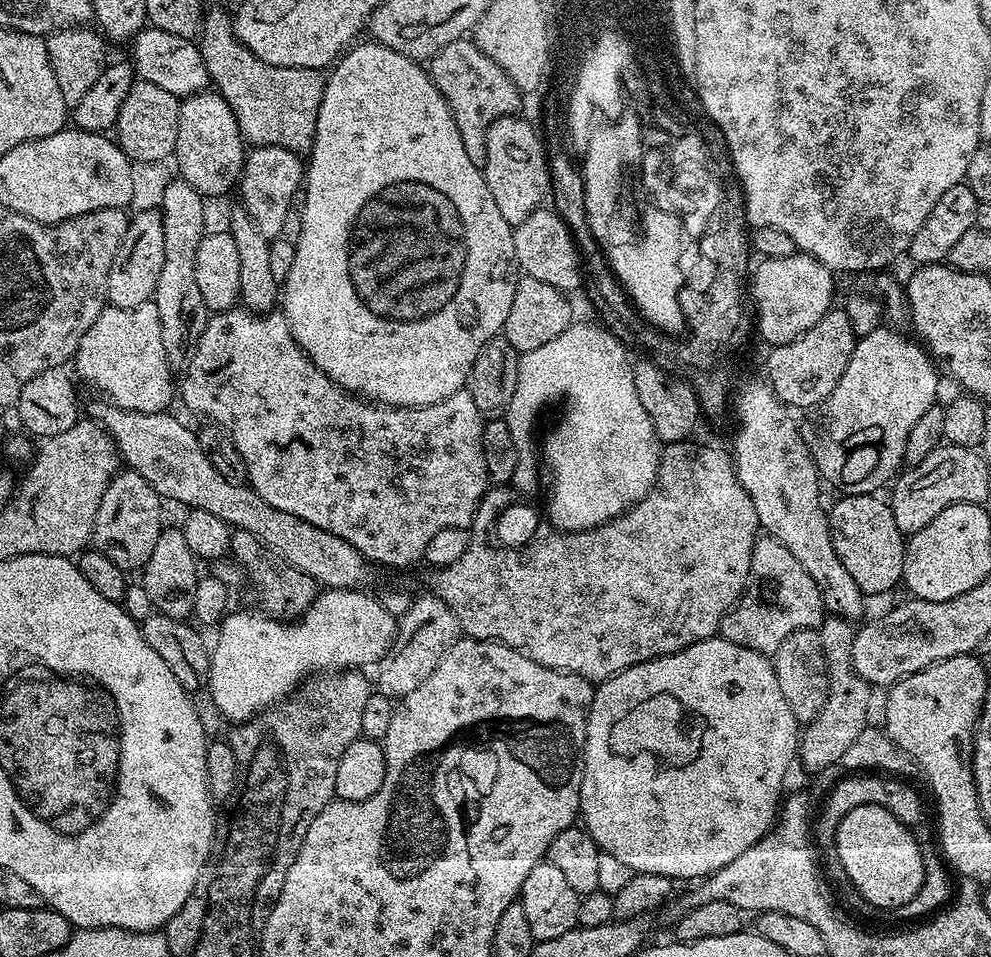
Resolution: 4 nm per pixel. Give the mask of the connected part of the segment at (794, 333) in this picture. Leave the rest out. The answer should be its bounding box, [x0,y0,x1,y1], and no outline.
[750,250,836,346]

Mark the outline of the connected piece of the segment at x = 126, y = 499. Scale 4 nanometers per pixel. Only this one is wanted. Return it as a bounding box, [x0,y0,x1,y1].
[91,470,162,574]

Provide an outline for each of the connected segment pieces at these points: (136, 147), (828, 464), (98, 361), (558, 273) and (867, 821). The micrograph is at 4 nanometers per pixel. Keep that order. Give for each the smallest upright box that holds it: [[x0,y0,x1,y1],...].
[[114,79,181,164],[800,326,937,496],[75,300,174,414],[512,206,582,294],[834,804,924,910]]

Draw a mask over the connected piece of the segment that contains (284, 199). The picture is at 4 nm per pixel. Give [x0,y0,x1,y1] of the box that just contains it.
[238,146,305,242]

